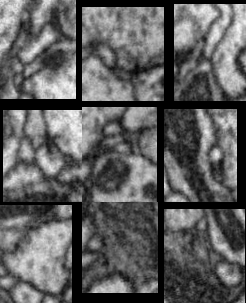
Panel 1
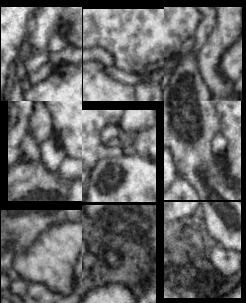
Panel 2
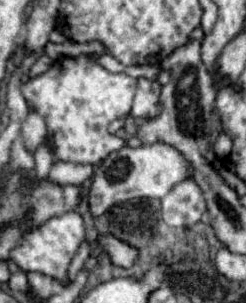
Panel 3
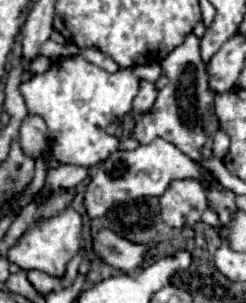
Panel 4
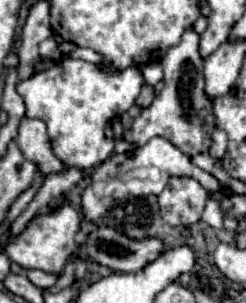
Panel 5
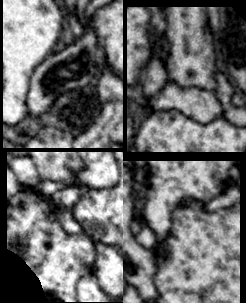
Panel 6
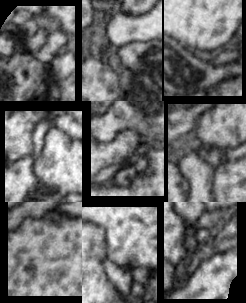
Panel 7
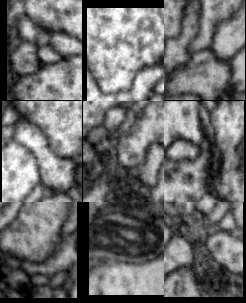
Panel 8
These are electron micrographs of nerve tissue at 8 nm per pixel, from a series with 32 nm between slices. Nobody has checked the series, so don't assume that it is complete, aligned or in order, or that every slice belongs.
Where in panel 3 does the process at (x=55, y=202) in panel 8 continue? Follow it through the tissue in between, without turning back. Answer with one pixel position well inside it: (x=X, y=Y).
(x=49, y=249)

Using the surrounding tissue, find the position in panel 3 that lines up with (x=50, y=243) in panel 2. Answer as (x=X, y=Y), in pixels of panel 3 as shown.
(x=49, y=236)

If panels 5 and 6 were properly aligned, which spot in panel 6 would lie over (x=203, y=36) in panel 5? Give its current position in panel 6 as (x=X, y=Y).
(x=138, y=300)

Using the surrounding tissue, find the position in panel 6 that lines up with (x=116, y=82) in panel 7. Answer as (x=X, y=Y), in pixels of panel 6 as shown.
(x=58, y=131)

